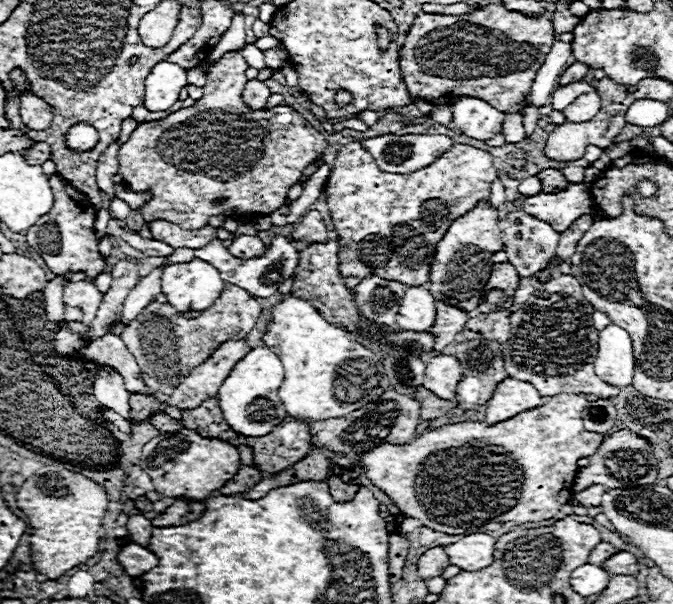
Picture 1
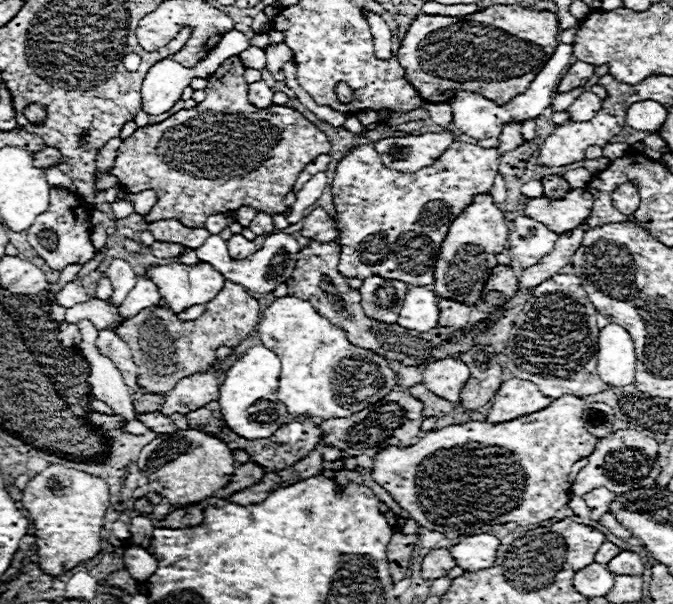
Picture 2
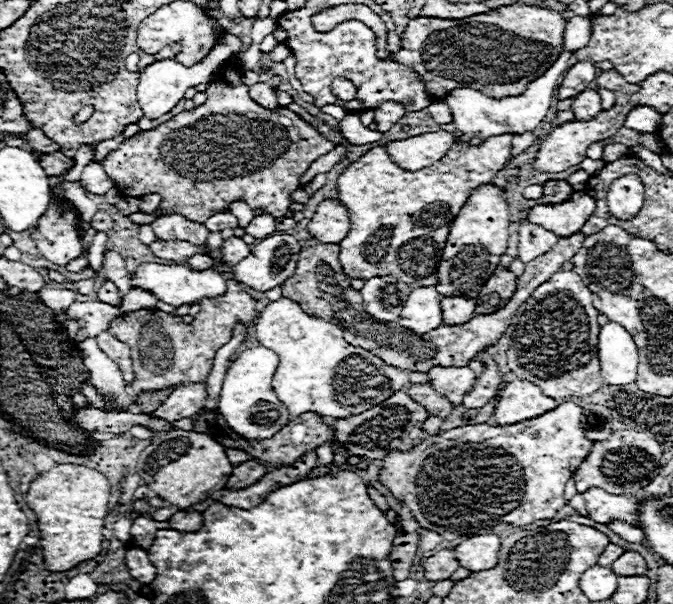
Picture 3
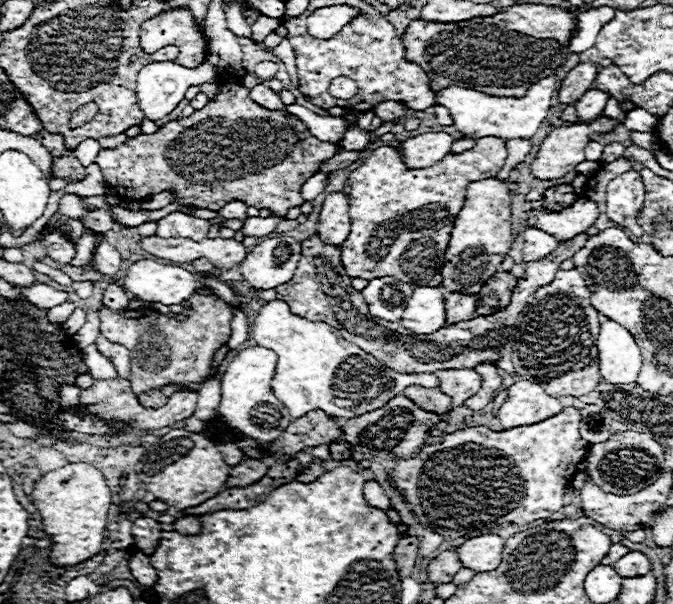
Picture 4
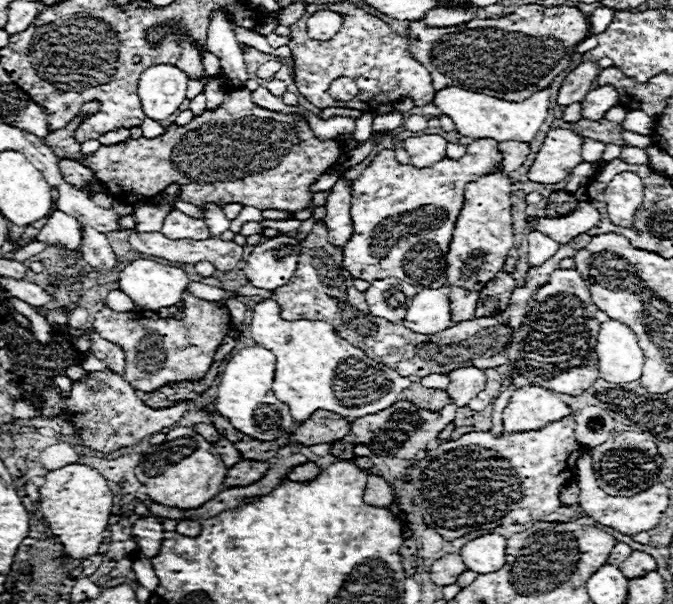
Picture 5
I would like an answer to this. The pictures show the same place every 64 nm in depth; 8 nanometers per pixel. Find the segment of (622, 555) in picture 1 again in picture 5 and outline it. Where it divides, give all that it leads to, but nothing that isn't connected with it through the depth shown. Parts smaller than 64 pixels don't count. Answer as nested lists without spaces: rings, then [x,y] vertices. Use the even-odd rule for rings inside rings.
[[[634,550],[622,564],[620,564],[620,572],[626,576],[626,578],[636,578],[636,574],[648,574],[656,570],[656,562],[650,554],[644,554],[644,552],[638,552]]]

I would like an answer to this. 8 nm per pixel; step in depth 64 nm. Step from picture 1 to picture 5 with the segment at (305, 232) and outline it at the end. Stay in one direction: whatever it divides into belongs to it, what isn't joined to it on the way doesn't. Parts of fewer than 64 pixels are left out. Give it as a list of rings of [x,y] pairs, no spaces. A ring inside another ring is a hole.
[[[336,182],[328,200],[326,200],[326,222],[328,242],[334,246],[344,246],[352,234],[352,220],[350,220],[350,182]]]

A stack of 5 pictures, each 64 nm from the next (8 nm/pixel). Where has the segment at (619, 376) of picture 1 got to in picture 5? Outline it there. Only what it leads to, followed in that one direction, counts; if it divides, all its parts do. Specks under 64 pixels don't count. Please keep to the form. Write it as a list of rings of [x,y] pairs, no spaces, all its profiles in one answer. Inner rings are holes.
[[[618,320],[600,324],[596,356],[600,378],[614,384],[628,384],[640,378],[644,356],[638,340],[628,326]]]

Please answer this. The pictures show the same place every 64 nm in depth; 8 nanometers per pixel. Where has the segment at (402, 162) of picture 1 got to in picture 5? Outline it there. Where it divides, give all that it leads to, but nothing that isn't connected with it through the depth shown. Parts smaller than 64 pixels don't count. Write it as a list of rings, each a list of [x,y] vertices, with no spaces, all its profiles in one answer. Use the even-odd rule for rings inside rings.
[[[422,134],[416,138],[406,138],[406,152],[410,154],[410,164],[416,168],[428,168],[445,157],[447,140],[436,134]]]

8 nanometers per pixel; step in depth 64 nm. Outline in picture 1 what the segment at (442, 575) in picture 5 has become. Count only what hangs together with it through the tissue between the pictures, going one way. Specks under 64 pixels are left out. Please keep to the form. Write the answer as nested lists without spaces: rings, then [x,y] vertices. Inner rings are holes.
[[[436,546],[436,548],[430,548],[426,550],[420,558],[418,558],[418,576],[420,578],[434,578],[434,576],[440,576],[442,570],[448,564],[448,556],[446,556],[446,550],[442,546]]]

